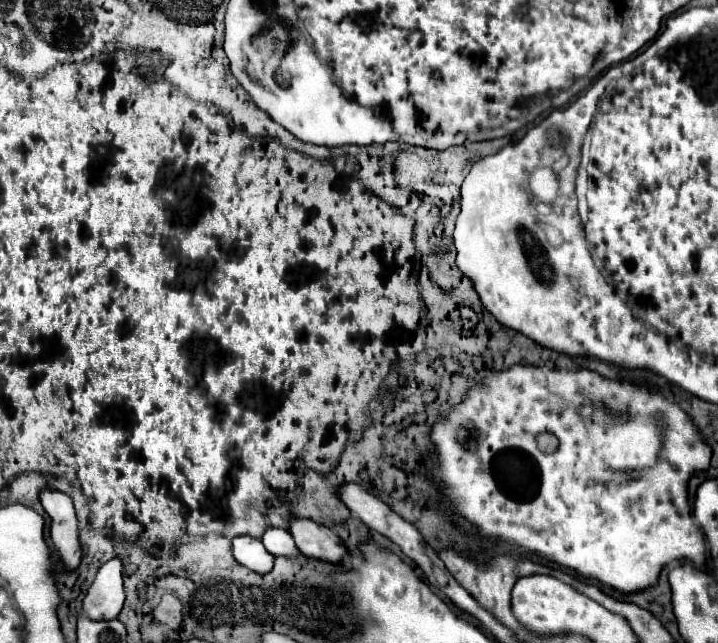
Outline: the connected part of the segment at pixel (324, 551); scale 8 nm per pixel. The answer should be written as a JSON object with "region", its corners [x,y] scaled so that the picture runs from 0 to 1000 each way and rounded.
{"region":[[[407,807],[401,826],[407,829],[418,860],[426,866],[471,879],[485,863],[482,848],[460,820],[443,816],[432,807]]]}

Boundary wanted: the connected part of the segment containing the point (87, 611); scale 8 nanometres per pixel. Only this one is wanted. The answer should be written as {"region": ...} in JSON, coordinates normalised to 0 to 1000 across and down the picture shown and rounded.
{"region":[[[167,869],[148,872],[123,922],[114,935],[114,950],[120,960],[142,966],[142,963],[162,963],[173,938],[173,913],[170,913],[170,876]]]}

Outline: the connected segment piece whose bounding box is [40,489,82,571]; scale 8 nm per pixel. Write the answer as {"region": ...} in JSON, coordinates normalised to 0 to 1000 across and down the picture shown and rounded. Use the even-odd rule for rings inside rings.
{"region":[[[61,760],[56,764],[56,782],[67,798],[67,804],[72,807],[70,838],[75,844],[86,882],[95,888],[106,885],[111,879],[114,857],[109,841],[109,810],[106,810],[100,776],[86,764]]]}

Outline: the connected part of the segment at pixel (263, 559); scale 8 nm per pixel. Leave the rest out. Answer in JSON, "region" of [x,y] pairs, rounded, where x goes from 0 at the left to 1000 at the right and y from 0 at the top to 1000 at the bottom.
{"region":[[[334,832],[334,835],[326,835],[323,851],[326,851],[326,869],[334,879],[340,879],[357,891],[376,891],[379,888],[382,866],[368,854],[362,838],[354,838],[348,832]]]}

